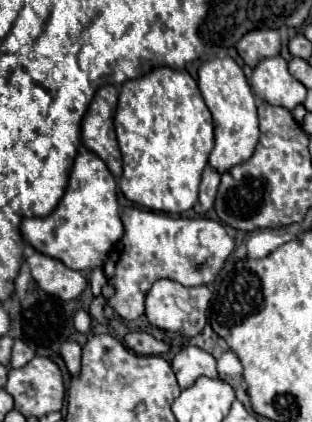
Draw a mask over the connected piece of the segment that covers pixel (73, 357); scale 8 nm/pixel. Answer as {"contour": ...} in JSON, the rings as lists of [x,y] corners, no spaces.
{"contour":[[[64,341],[60,345],[60,355],[72,375],[78,375],[80,371],[80,345],[76,341]]]}

